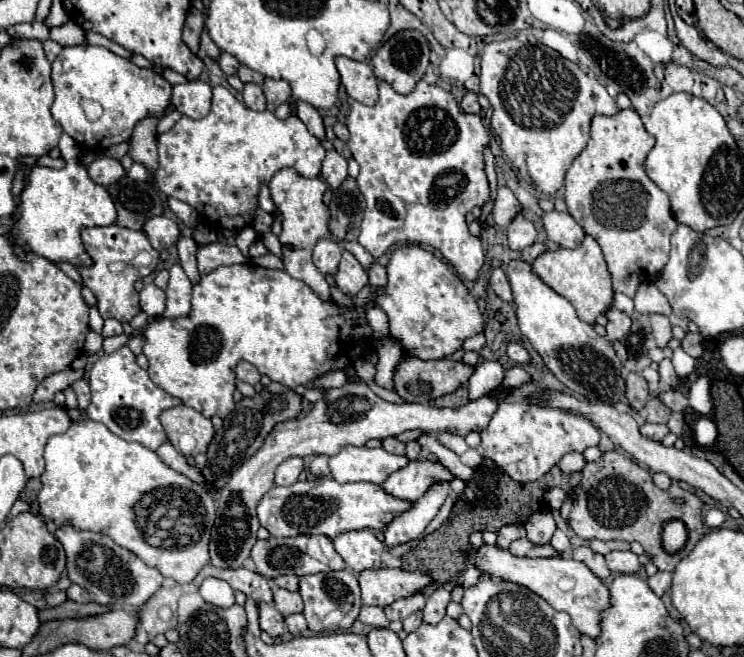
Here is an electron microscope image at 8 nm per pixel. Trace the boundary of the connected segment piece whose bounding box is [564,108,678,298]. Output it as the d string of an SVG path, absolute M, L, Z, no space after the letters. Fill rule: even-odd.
M634 108L620 110L614 116L594 116L588 146L568 168L566 186L564 186L566 188L564 200L568 206L568 214L584 228L588 236L596 238L596 242L602 248L608 270L612 274L614 290L630 298L634 296L638 284L652 282L656 274L664 268L664 264L668 262L670 236L678 226L678 222L670 212L668 194L662 192L644 172L644 160L646 154L652 150L652 146L654 146L654 138L646 132Z

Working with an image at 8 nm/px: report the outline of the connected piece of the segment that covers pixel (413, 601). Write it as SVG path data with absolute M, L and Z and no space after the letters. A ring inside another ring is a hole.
M416 594L416 596L410 596L406 600L396 600L394 604L386 606L384 612L386 612L388 620L404 620L408 614L422 610L424 604L426 604L426 598L422 594Z

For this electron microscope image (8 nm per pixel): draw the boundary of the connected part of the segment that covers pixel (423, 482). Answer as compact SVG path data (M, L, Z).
M412 460L402 470L390 474L382 488L398 498L414 502L416 498L424 496L428 486L436 482L452 482L454 474L436 460Z

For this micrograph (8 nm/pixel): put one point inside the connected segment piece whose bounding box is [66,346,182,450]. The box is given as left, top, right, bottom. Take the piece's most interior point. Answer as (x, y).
(124, 399)

